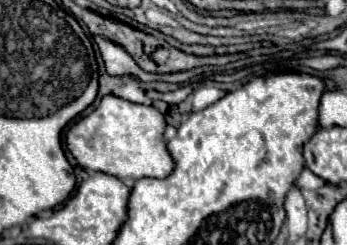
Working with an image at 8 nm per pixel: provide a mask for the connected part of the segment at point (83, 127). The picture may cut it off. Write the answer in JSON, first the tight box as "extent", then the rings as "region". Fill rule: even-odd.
{"extent":[66,96,174,178],"region":[[[104,96],[100,104],[66,132],[66,148],[84,170],[98,170],[124,178],[166,178],[174,170],[164,142],[164,116],[154,106],[134,104],[118,96]]]}

